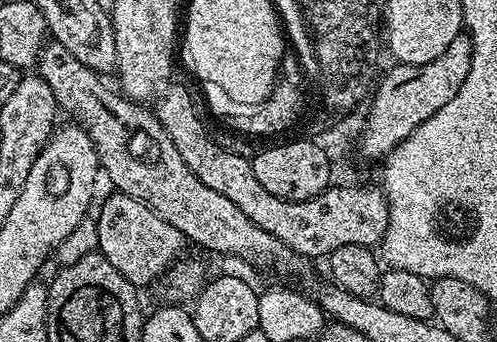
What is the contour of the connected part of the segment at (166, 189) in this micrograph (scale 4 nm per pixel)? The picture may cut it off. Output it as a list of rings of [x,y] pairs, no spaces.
[[[53,40],[43,45],[36,70],[52,87],[59,109],[68,112],[72,115],[69,117],[86,129],[97,150],[99,167],[117,191],[143,201],[180,230],[185,239],[206,250],[238,256],[256,266],[286,268],[294,262],[296,271],[305,270],[305,259],[296,259],[294,252],[278,238],[261,230],[228,198],[200,181],[173,145],[157,115],[146,109],[149,107],[110,90],[99,73],[77,61],[66,46]]]

